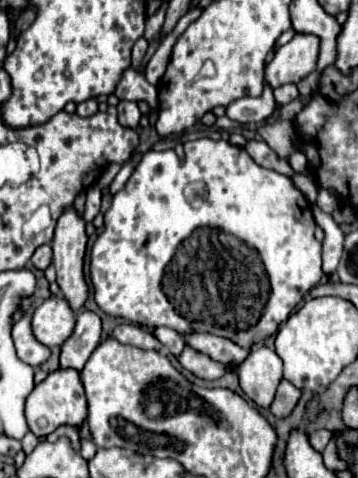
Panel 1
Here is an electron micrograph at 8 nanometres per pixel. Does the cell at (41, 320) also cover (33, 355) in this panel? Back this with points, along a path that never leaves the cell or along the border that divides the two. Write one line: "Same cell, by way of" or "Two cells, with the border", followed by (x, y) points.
Two cells, with the border (37, 303), (31, 318), (31, 328), (34, 337), (36, 337), (36, 339), (40, 343), (42, 343), (42, 345), (45, 345), (46, 347), (50, 348)

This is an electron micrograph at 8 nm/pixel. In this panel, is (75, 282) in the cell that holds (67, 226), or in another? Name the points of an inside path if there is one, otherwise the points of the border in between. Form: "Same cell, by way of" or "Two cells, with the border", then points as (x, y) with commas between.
Same cell, by way of (76, 269)

